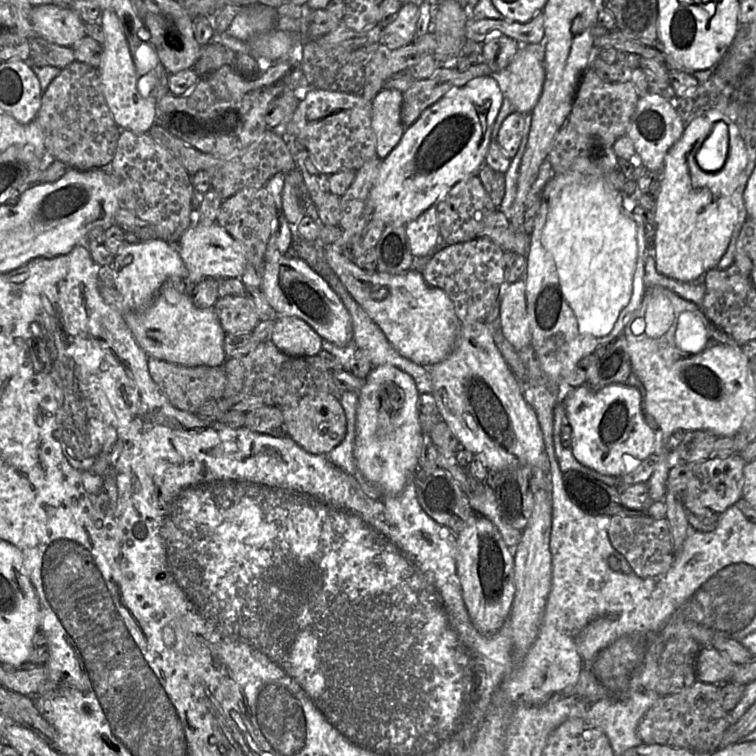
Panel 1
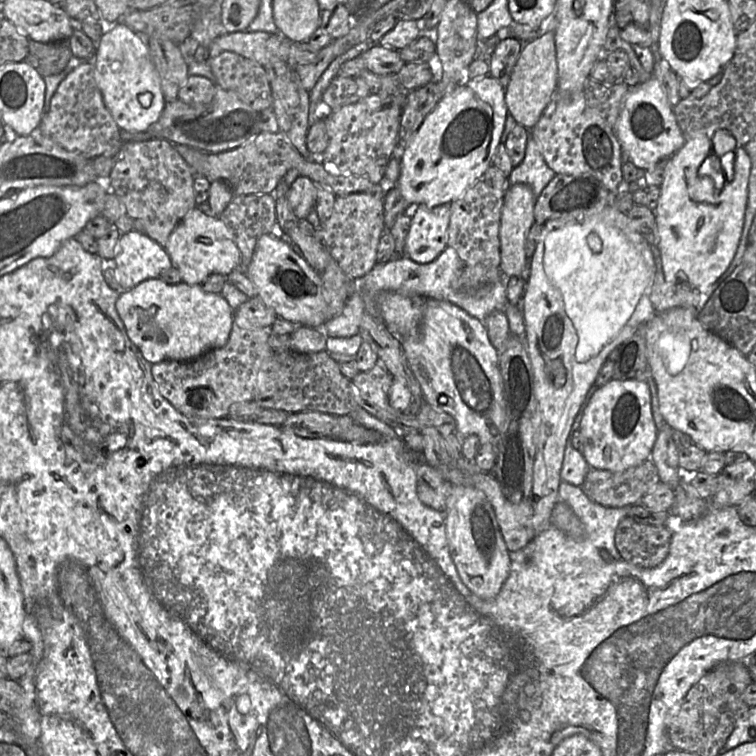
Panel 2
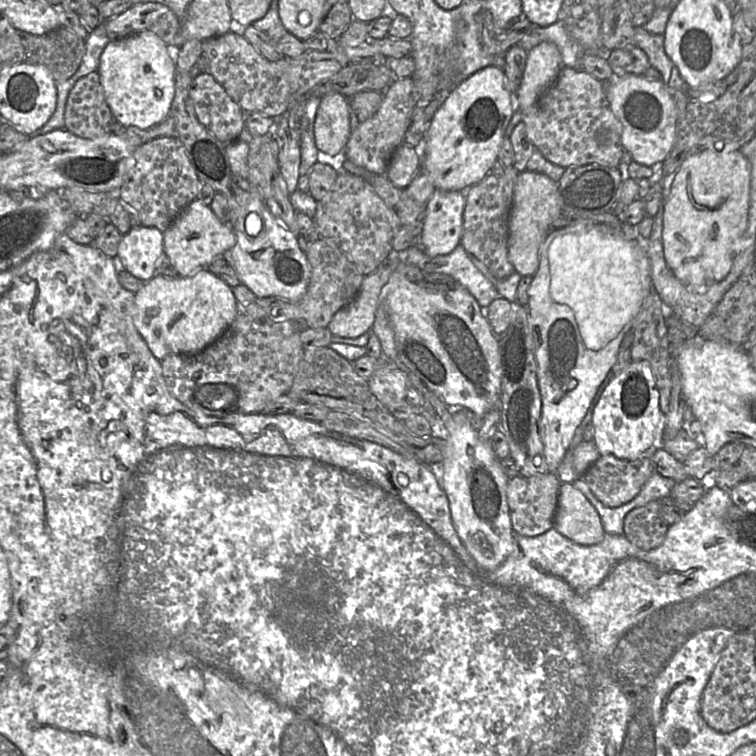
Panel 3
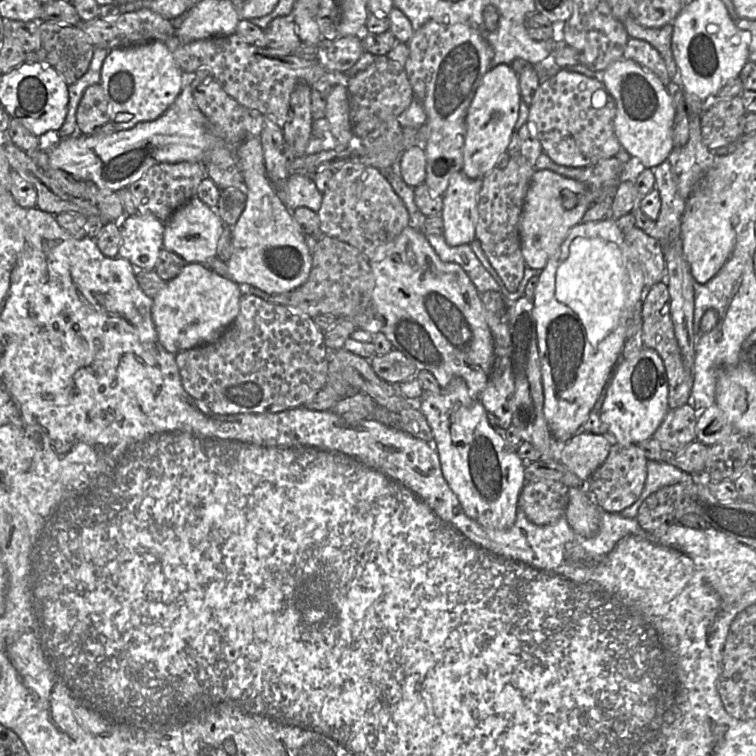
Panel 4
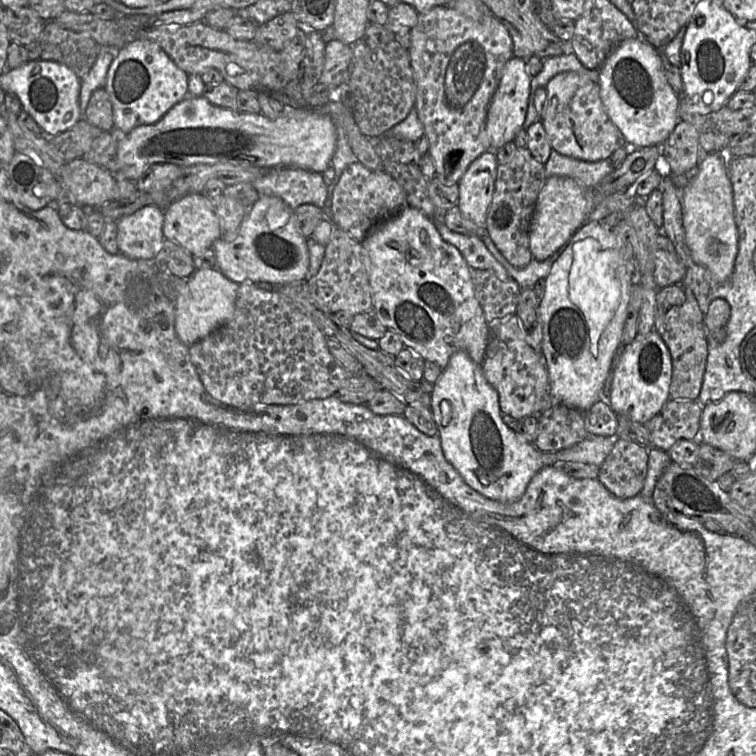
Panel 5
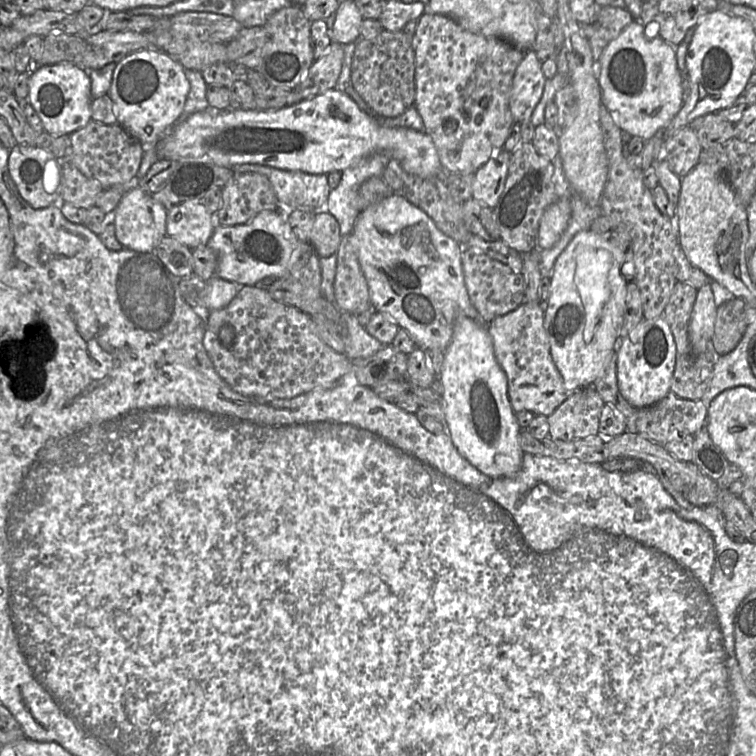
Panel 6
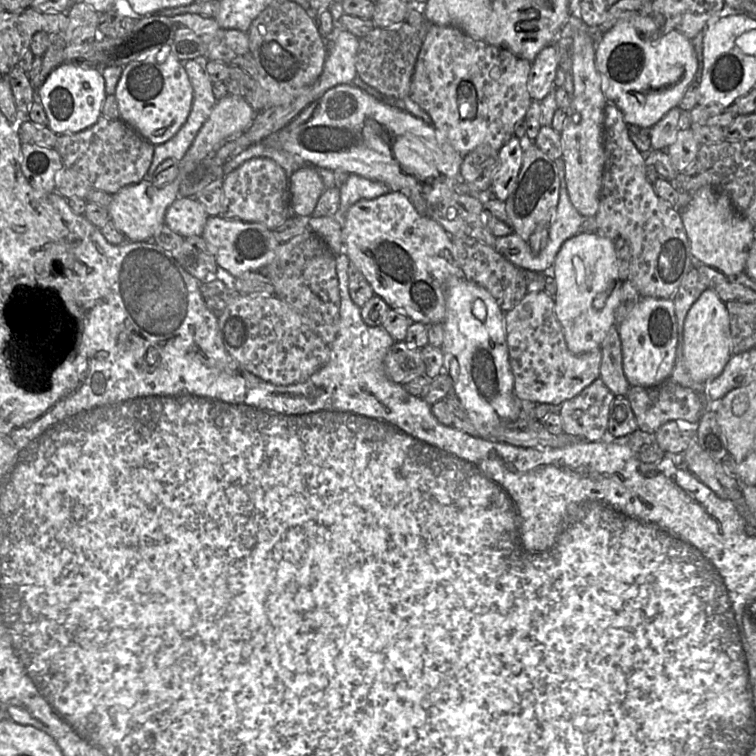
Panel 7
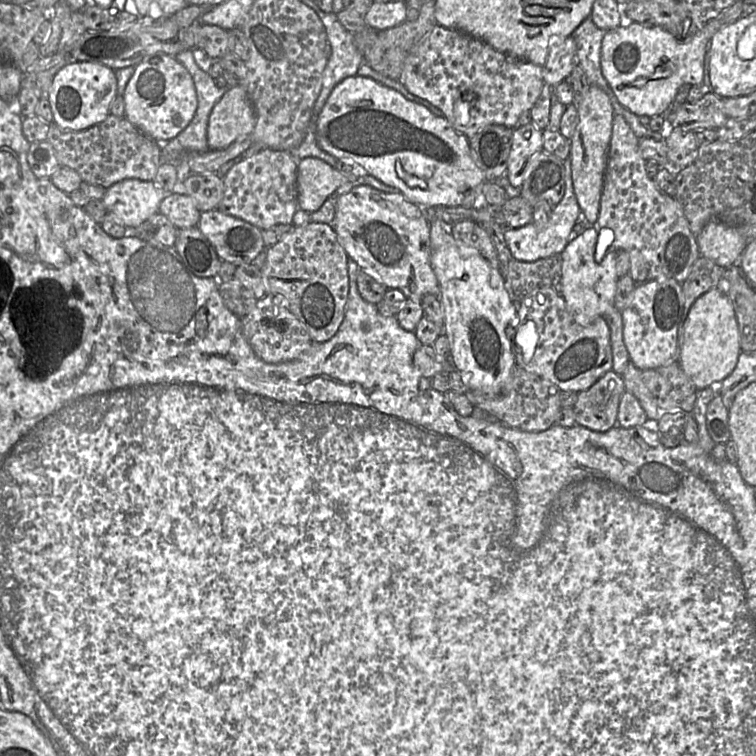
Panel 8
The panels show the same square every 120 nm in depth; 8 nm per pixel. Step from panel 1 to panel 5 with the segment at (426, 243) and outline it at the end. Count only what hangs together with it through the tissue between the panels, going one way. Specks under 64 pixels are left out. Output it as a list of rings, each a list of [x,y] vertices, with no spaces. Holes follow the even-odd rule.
[[[487,151],[470,164],[457,183],[457,207],[466,219],[478,227],[485,227],[487,211],[495,190],[498,165],[496,151]]]

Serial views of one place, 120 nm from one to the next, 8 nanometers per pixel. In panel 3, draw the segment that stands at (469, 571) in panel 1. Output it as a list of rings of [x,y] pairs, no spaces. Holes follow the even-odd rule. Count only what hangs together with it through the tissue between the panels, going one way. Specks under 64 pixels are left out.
[[[459,411],[450,420],[443,462],[440,466],[431,467],[447,495],[452,522],[472,560],[472,566],[486,572],[497,569],[512,553],[514,531],[507,501],[510,478],[502,469],[490,440],[481,439],[470,421]]]

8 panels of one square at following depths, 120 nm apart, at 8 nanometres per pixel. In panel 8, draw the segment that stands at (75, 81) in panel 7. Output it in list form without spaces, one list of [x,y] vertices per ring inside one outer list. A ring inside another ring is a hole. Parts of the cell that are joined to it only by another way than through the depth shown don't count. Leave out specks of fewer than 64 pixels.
[[[74,62],[54,76],[48,101],[53,123],[64,130],[80,131],[101,123],[110,114],[111,102],[117,95],[117,78],[112,68],[92,62]]]

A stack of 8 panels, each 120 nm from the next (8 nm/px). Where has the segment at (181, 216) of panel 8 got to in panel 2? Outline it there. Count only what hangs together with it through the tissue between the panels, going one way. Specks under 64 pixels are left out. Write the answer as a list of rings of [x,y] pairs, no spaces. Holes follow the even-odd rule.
[[[197,206],[192,208],[171,232],[165,249],[173,267],[179,270],[182,282],[190,285],[202,284],[213,273],[228,276],[241,264],[241,253],[227,225],[220,217],[209,216]]]

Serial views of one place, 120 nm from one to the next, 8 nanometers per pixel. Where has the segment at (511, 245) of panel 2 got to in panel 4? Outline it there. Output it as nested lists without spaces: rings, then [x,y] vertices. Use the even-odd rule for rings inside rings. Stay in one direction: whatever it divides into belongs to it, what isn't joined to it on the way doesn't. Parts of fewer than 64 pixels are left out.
[[[536,170],[532,176],[519,221],[521,252],[526,266],[536,270],[544,269],[548,260],[559,251],[568,232],[583,221],[587,210],[597,201],[603,201],[600,197],[600,189],[589,189],[576,179],[566,178],[550,170]]]

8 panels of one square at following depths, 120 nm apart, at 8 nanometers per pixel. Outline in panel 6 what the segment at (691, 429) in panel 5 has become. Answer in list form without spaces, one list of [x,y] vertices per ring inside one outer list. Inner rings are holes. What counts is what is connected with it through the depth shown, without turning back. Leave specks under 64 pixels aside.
[[[669,392],[656,404],[638,409],[637,432],[658,444],[679,439],[691,434],[695,436],[705,427],[708,407],[700,400],[679,398]]]

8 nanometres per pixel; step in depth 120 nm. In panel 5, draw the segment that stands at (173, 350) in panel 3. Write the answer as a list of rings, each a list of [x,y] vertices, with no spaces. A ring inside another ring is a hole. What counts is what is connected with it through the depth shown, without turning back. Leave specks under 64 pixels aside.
[[[218,268],[196,269],[175,303],[175,331],[187,346],[203,339],[229,321],[236,307],[239,284],[227,278]]]

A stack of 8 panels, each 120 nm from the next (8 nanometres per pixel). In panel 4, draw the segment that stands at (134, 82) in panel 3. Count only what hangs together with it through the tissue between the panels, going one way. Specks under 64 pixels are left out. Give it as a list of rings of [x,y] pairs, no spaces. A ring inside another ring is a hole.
[[[163,41],[112,49],[103,62],[100,84],[108,100],[115,131],[156,120],[164,114],[181,93],[182,80],[183,71]]]

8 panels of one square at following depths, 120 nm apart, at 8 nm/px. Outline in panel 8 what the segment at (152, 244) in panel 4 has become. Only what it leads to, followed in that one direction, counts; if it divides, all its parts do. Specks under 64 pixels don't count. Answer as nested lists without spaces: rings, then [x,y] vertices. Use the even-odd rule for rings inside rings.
[[[124,179],[106,188],[101,199],[107,212],[127,228],[136,228],[159,212],[161,201],[168,194],[152,180]]]

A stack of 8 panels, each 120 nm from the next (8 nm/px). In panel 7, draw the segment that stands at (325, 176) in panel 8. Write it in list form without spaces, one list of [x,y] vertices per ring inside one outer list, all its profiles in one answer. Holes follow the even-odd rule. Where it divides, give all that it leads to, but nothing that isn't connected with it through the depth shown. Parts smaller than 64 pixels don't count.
[[[305,165],[289,177],[290,209],[293,215],[310,217],[319,197],[326,189],[314,168],[316,166]]]

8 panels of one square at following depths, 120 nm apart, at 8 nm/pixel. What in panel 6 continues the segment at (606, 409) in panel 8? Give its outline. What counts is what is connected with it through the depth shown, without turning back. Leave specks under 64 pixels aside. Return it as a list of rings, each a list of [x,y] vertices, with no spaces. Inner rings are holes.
[[[593,385],[576,390],[547,417],[548,436],[570,441],[598,435],[604,405]]]

